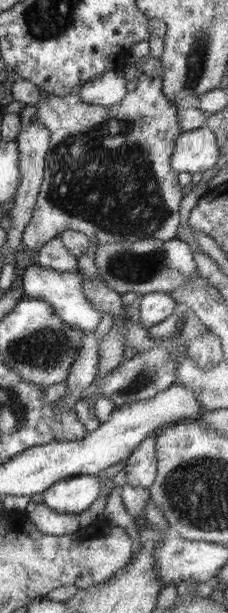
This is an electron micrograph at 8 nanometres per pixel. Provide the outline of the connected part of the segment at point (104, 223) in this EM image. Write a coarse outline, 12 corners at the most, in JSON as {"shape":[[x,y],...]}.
{"shape":[[161,77],[113,106],[42,91],[22,235],[176,238],[181,130]]}

